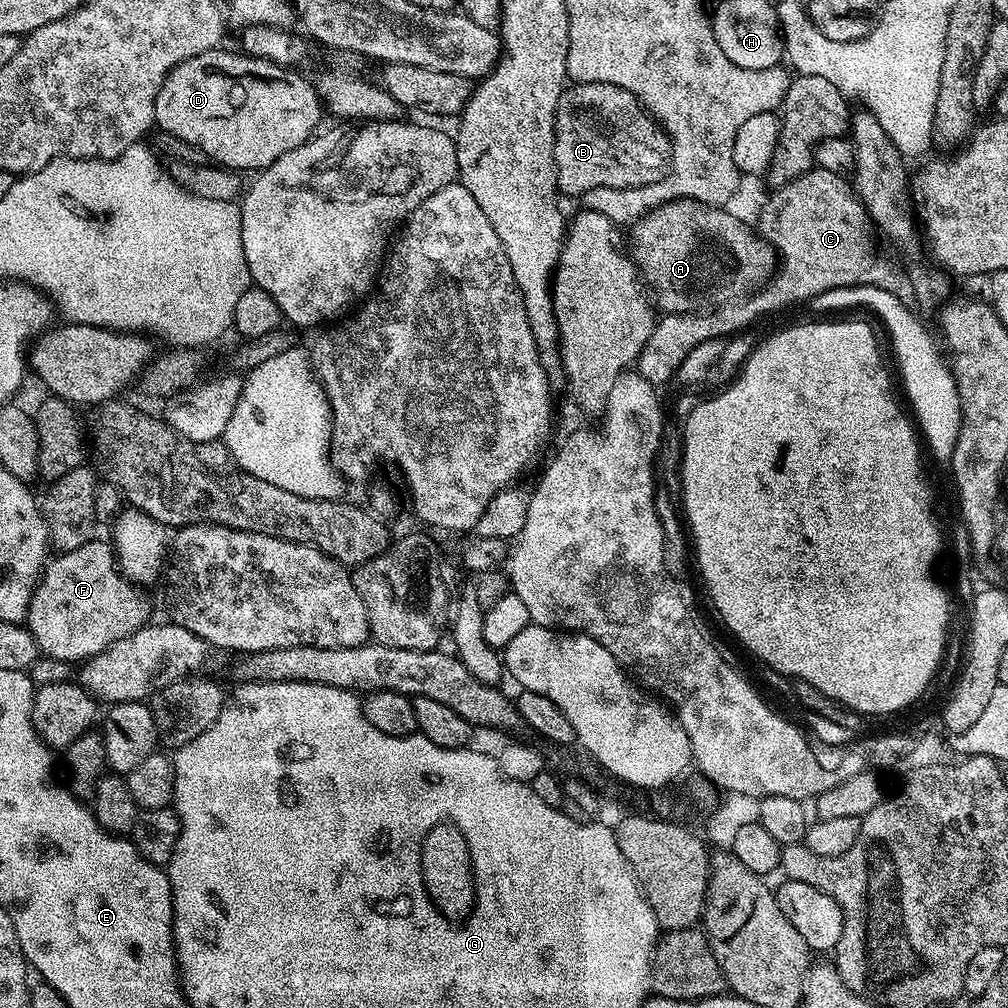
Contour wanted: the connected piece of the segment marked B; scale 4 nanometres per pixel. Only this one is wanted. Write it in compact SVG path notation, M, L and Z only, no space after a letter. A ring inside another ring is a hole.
M590 82L589 84L573 83L565 87L560 96L560 101L556 107L556 141L554 142L554 158L556 159L556 173L558 174L558 189L565 197L580 196L586 190L595 188L641 188L647 184L658 182L666 178L672 171L672 143L670 138L664 133L663 128L657 124L656 119L650 115L643 106L630 94L630 90L622 90L613 84L603 84L602 82Z

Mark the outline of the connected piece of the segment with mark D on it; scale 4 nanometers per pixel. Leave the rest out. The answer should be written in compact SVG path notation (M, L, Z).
M211 48L209 52L186 58L186 62L170 70L166 82L162 82L162 90L158 90L155 127L174 134L174 138L183 138L185 142L190 142L190 146L198 146L209 161L228 170L268 168L282 154L302 146L317 135L322 113L320 94L311 79L303 80L298 74L300 72L291 67L245 55L240 50L227 52L226 48Z

